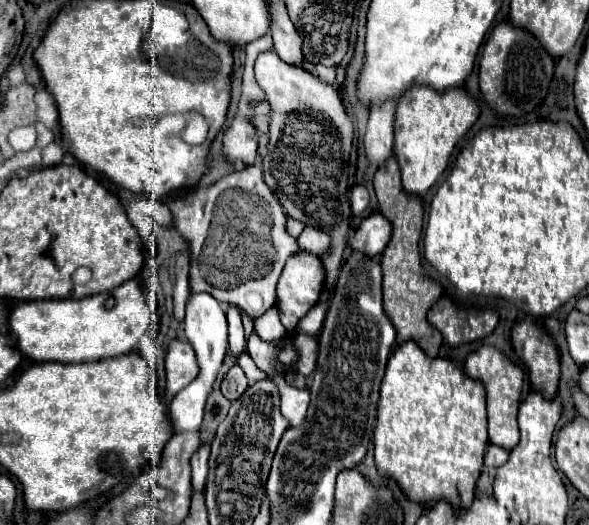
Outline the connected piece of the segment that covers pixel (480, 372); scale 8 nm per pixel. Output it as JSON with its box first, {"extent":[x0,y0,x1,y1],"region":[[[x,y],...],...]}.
{"extent":[463,345,523,451],"region":[[[483,345],[481,349],[473,351],[463,367],[465,375],[483,383],[487,393],[487,421],[489,421],[489,441],[511,451],[519,441],[519,427],[517,427],[517,409],[521,401],[521,387],[523,387],[523,371],[513,365],[503,353],[495,347]]]}

